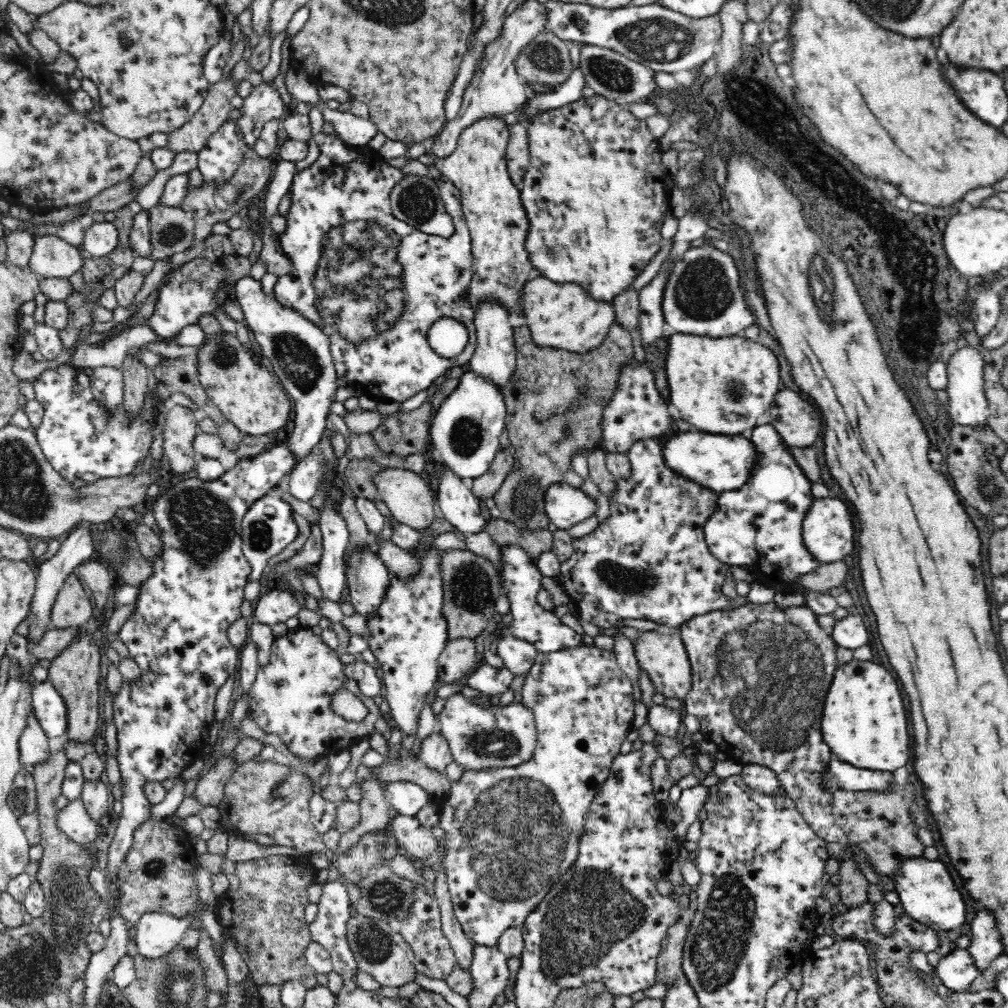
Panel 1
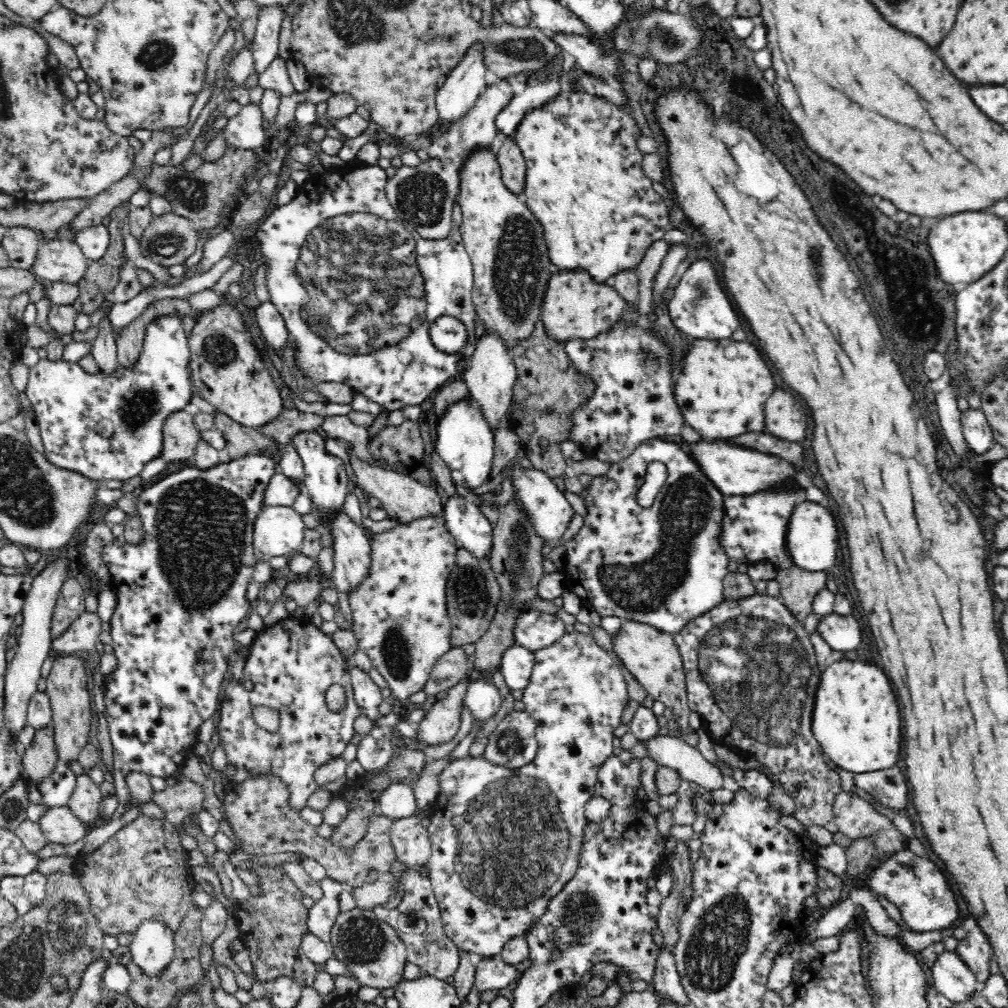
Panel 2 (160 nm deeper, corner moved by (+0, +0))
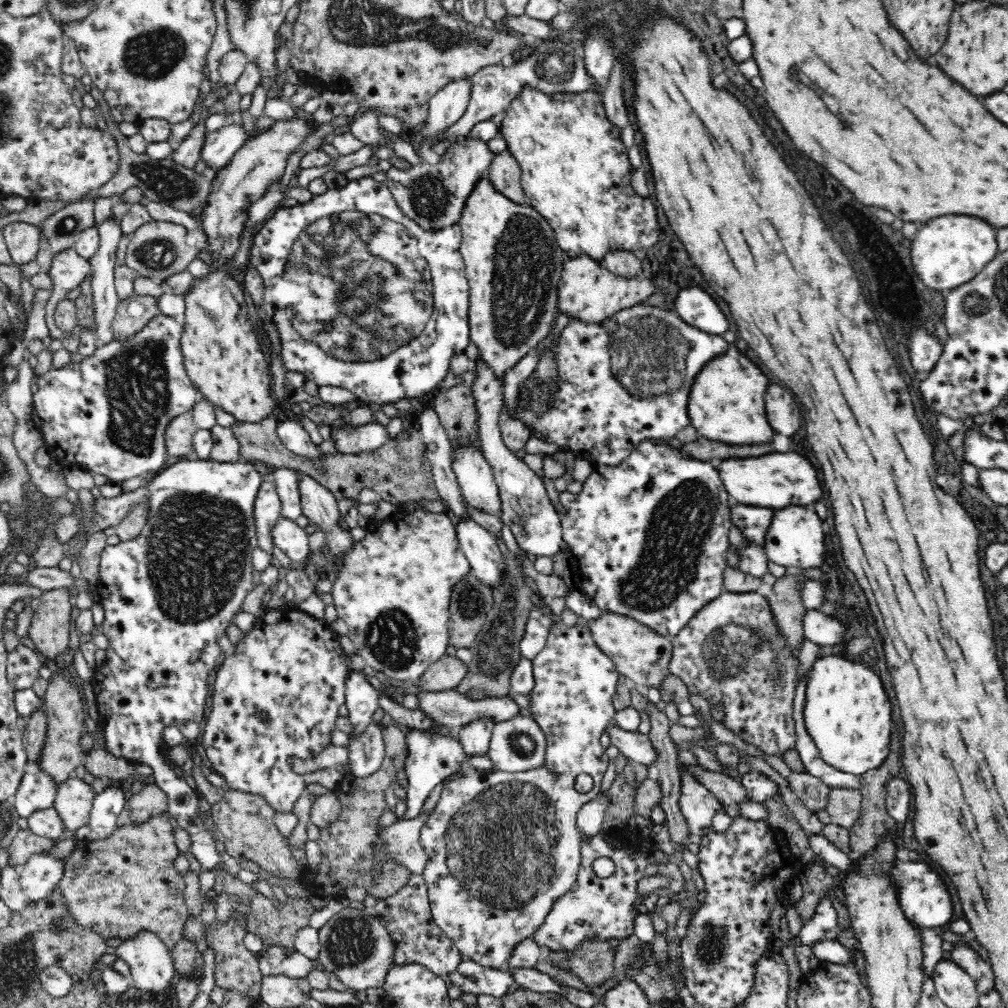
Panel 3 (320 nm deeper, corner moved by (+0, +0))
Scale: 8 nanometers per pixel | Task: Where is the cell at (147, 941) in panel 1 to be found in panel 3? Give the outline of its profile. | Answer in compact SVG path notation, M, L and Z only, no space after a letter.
M139 932L133 939L126 939L115 948L117 958L128 963L131 986L142 991L150 991L154 996L166 992L170 980L174 978L175 966L170 949L152 932Z

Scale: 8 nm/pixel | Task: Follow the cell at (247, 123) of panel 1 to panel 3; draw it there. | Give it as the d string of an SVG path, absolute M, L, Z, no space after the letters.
M229 121L218 130L204 134L200 159L208 170L218 171L228 164L234 152L250 137L244 132L242 125Z

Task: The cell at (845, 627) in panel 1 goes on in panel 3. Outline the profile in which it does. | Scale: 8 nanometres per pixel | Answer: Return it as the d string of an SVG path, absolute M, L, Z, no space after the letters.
M816 609L806 610L802 620L806 640L819 644L825 651L832 650L844 641L848 625L837 615L826 615Z

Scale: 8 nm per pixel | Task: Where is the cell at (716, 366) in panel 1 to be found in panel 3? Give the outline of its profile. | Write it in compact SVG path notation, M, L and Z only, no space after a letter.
M734 344L723 354L712 359L696 375L687 403L688 416L700 436L708 440L744 446L770 444L774 432L766 420L764 394L769 384L760 368L752 363Z

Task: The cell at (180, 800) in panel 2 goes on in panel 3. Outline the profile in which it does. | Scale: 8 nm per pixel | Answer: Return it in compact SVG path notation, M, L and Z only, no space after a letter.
M157 784L142 787L126 802L126 809L130 811L130 825L141 825L149 818L166 813L168 804L166 794Z

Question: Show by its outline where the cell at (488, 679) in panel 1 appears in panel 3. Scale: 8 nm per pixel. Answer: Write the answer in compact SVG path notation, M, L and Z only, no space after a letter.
M478 719L456 731L468 757L488 754L495 723L492 719Z

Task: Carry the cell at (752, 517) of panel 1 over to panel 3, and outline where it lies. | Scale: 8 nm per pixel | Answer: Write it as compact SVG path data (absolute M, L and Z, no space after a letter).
M734 503L731 509L731 520L742 531L744 538L764 544L764 538L769 528L774 509L760 508Z

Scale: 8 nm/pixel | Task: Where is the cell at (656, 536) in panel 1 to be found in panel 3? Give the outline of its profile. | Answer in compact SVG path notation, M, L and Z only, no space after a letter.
M642 441L635 449L616 466L594 465L587 479L583 481L583 489L577 494L567 491L561 492L558 497L562 507L566 509L560 514L561 528L563 531L563 542L567 544L569 552L569 563L573 570L572 587L585 592L605 612L629 616L660 636L673 637L680 632L688 621L704 605L722 594L723 576L728 564L726 563L726 550L728 550L728 534L731 520L732 503L728 491L719 477L719 471L712 467L708 461L694 460L682 455L678 449L670 448L669 445L656 444L653 441Z

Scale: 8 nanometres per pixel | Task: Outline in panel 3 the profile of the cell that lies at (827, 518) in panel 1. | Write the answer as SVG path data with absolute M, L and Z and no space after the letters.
M792 505L786 508L774 509L762 548L769 562L785 566L790 570L800 568L816 568L822 564L826 548L824 548L824 530L822 520L816 514L814 507Z

